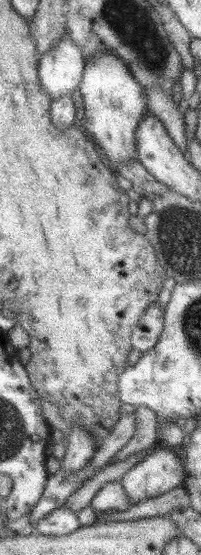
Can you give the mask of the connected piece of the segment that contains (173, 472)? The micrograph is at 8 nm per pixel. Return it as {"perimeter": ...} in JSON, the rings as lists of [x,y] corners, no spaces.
{"perimeter":[[[158,443],[152,454],[122,476],[121,486],[128,500],[138,502],[181,487],[185,478],[181,458],[180,452],[162,448]]]}

